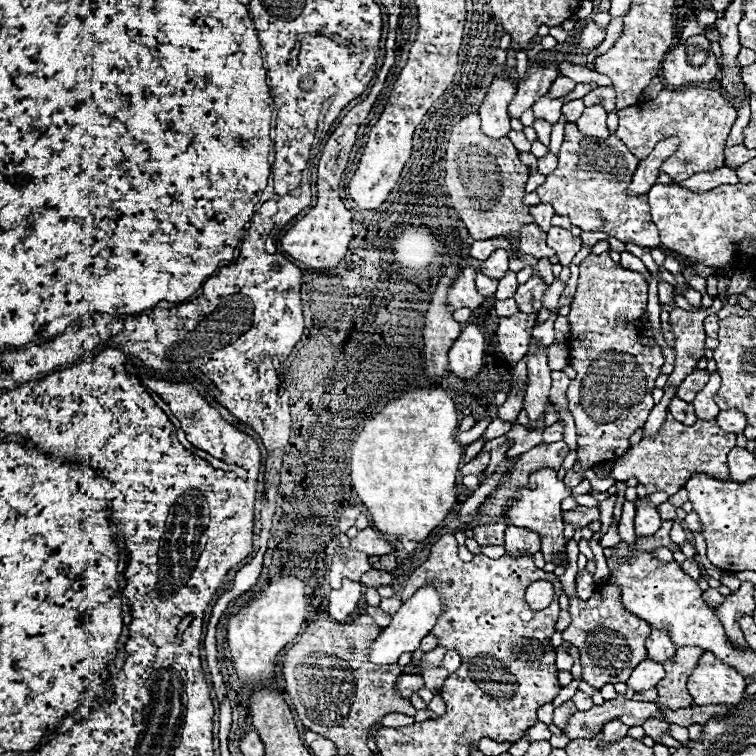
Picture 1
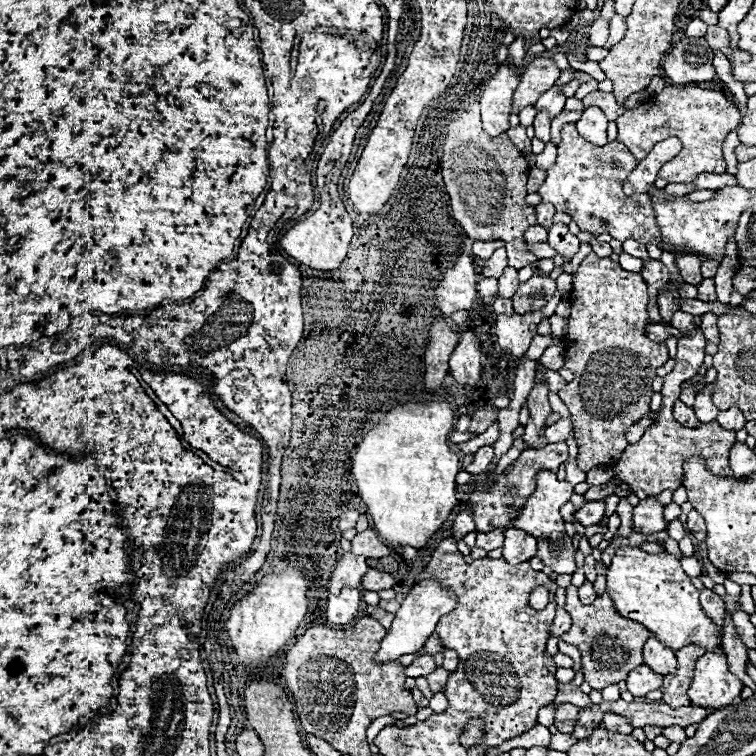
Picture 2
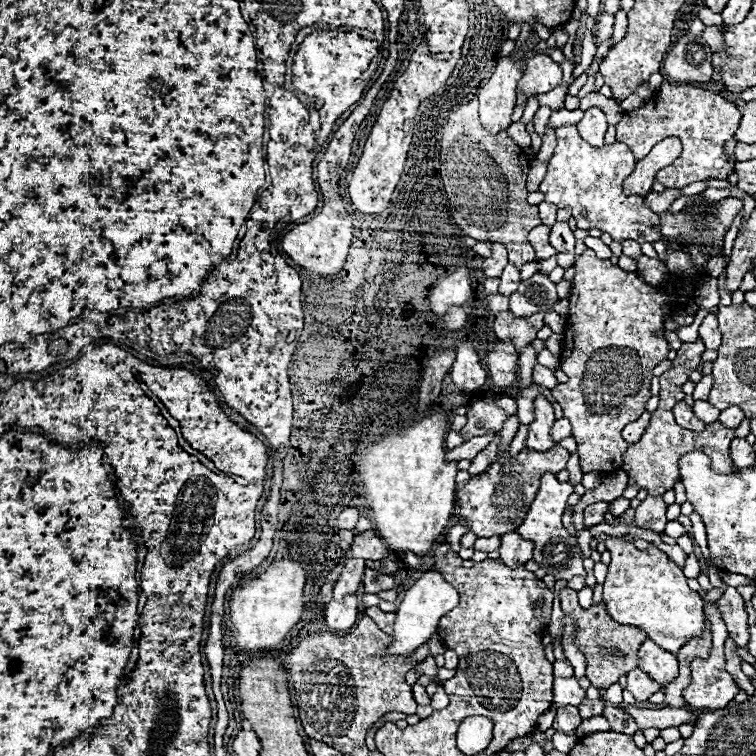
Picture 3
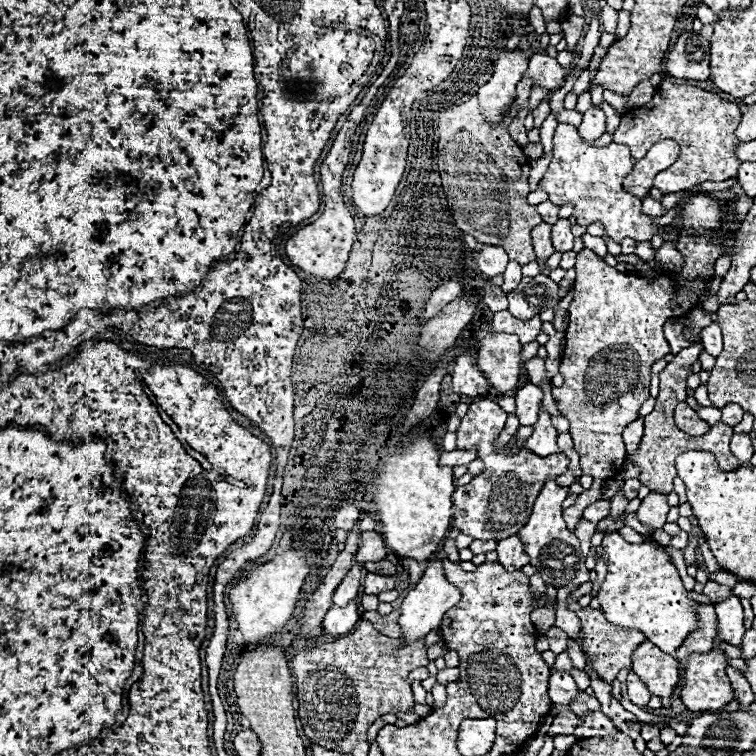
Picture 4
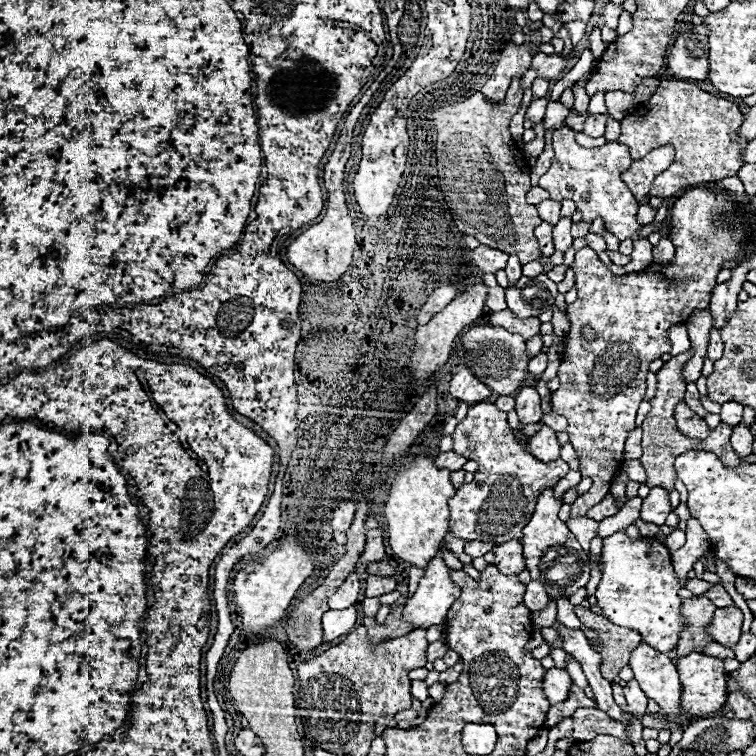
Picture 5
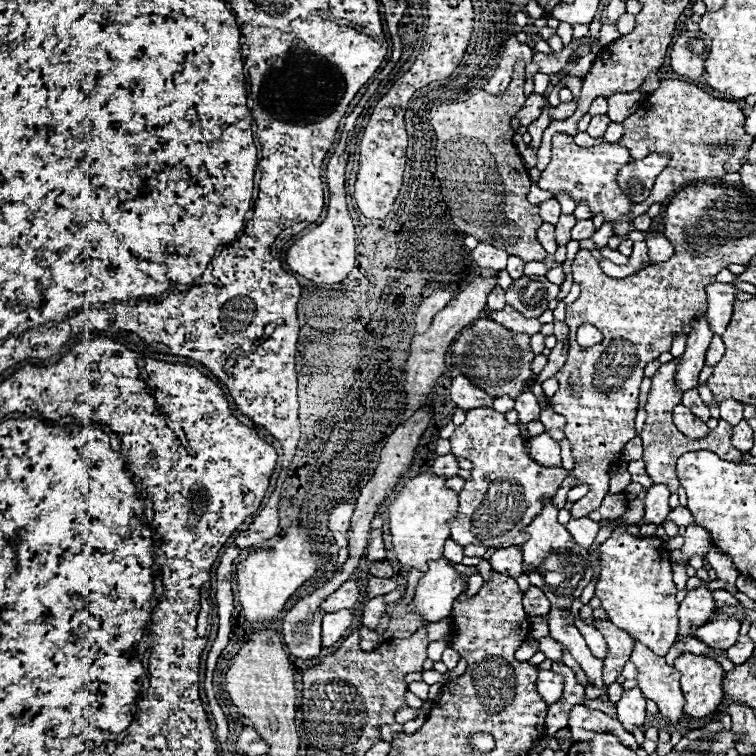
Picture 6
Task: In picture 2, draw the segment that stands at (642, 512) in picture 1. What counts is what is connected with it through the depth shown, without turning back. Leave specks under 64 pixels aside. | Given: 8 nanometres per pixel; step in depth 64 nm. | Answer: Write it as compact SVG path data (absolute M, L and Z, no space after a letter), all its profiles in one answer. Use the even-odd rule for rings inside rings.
M648 496L646 500L640 500L640 504L634 508L634 530L642 534L654 534L668 526L664 520L664 506Z

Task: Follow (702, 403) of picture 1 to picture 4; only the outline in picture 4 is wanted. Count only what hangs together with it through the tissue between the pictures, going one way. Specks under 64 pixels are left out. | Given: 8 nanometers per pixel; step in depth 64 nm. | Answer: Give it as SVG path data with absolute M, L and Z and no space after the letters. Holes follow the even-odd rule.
M700 408L698 410L698 416L704 420L704 422L710 422L710 426L714 426L716 422L720 422L720 410L718 408Z

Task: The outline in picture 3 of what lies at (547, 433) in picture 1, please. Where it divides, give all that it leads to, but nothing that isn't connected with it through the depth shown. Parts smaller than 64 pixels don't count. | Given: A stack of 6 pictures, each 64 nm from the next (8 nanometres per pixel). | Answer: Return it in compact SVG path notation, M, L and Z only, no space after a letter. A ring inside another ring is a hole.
M568 418L554 420L554 426L552 426L552 438L554 438L554 442L560 442L562 438L566 438L570 434L572 434L572 426L570 426Z

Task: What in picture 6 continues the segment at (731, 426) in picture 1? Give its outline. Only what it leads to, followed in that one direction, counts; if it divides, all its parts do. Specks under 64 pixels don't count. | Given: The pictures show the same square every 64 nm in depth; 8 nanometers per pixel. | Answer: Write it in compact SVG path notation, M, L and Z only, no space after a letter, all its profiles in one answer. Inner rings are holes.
M726 400L720 404L720 416L722 420L730 422L730 424L738 424L742 420L742 402L734 402L734 400Z

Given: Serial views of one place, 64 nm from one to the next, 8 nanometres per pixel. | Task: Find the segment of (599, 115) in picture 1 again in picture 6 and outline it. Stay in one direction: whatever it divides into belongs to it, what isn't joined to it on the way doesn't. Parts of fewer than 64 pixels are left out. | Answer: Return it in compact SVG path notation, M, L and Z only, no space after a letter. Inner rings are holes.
M594 116L592 122L588 124L588 130L586 130L586 132L588 132L592 138L602 138L610 122L612 122L612 120L610 120L608 116Z

